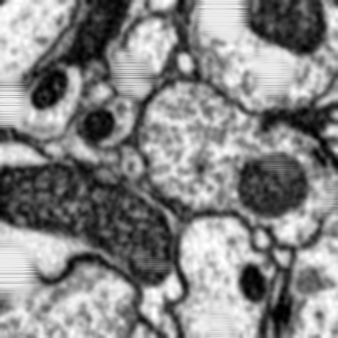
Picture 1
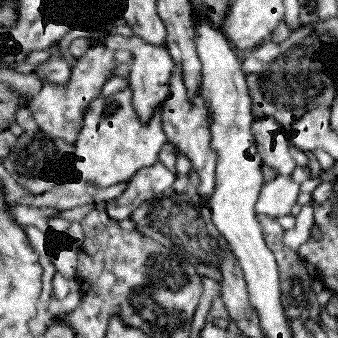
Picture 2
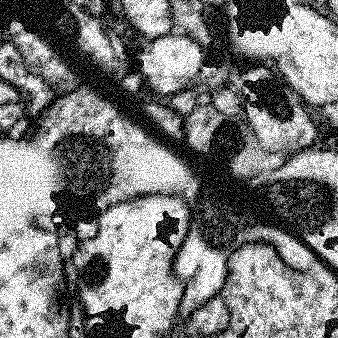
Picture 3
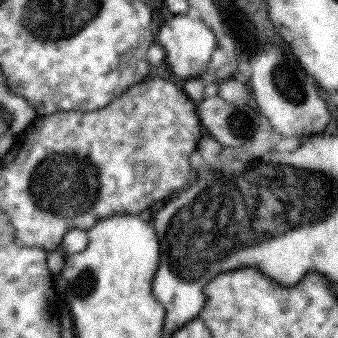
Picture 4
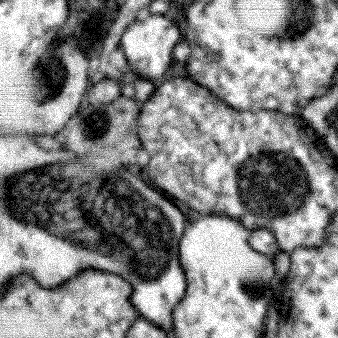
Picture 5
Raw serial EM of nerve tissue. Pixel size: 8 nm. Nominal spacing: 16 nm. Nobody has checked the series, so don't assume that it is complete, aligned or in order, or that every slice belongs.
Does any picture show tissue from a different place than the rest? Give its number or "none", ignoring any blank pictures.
2

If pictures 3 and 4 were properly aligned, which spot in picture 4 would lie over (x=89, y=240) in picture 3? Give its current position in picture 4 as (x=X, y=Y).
(x=78, y=253)

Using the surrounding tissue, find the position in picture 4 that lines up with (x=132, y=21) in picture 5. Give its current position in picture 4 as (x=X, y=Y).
(x=205, y=21)

